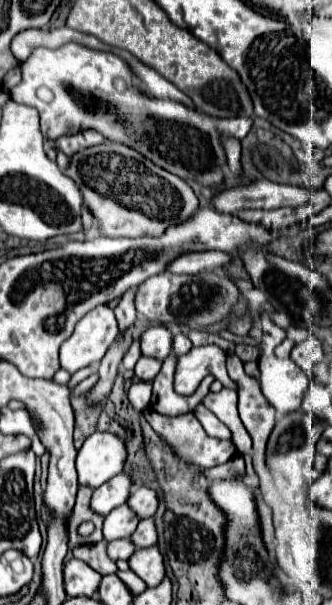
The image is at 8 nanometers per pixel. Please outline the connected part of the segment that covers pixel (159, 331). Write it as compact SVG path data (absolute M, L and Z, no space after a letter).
M152 326L140 336L140 352L142 356L150 356L156 360L164 360L172 350L172 334L164 326Z

